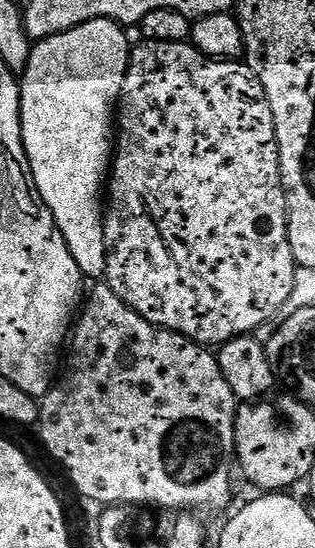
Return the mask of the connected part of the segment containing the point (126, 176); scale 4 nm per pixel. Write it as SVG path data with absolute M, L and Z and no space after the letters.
M144 40L142 44L131 49L131 60L127 63L125 83L117 106L117 144L109 170L109 196L105 201L103 218L107 248L105 283L149 323L179 333L201 346L221 347L235 337L254 334L254 329L261 328L270 317L278 318L287 309L287 300L293 292L293 275L297 266L293 247L289 247L287 193L279 170L273 111L255 72L242 60L219 61L216 57L206 57L186 41L161 43Z

